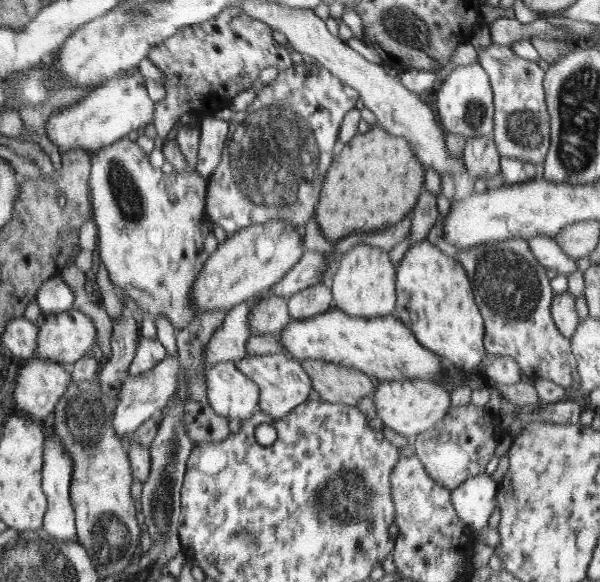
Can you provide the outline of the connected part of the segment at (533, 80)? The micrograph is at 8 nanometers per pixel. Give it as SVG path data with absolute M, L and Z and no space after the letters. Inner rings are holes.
M491 43L478 53L478 61L488 73L493 91L493 140L500 156L537 165L545 162L549 151L550 111L543 86L544 70L537 62L524 59L512 47Z

